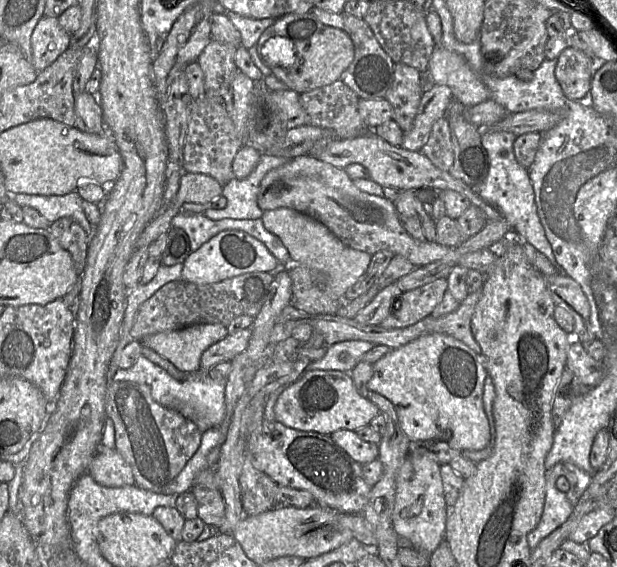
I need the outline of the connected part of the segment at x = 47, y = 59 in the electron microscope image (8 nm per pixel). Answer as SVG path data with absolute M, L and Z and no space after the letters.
M43 16L31 35L33 64L40 72L51 65L70 45L71 35L60 25L58 18Z

